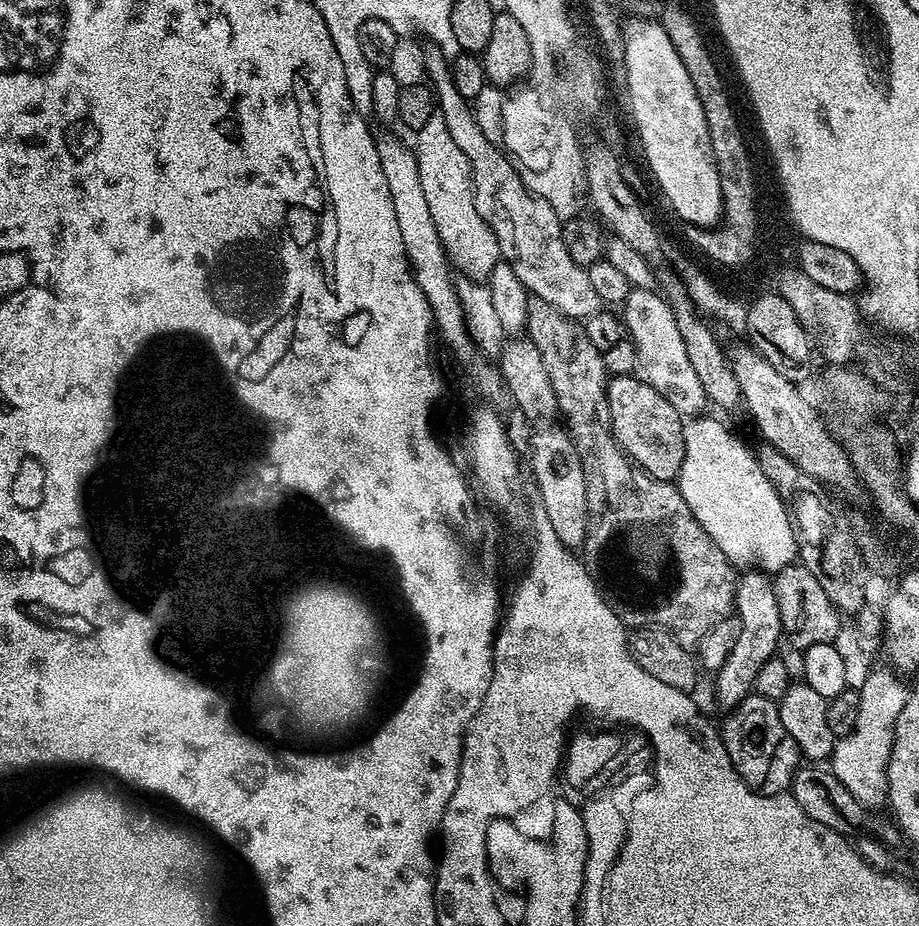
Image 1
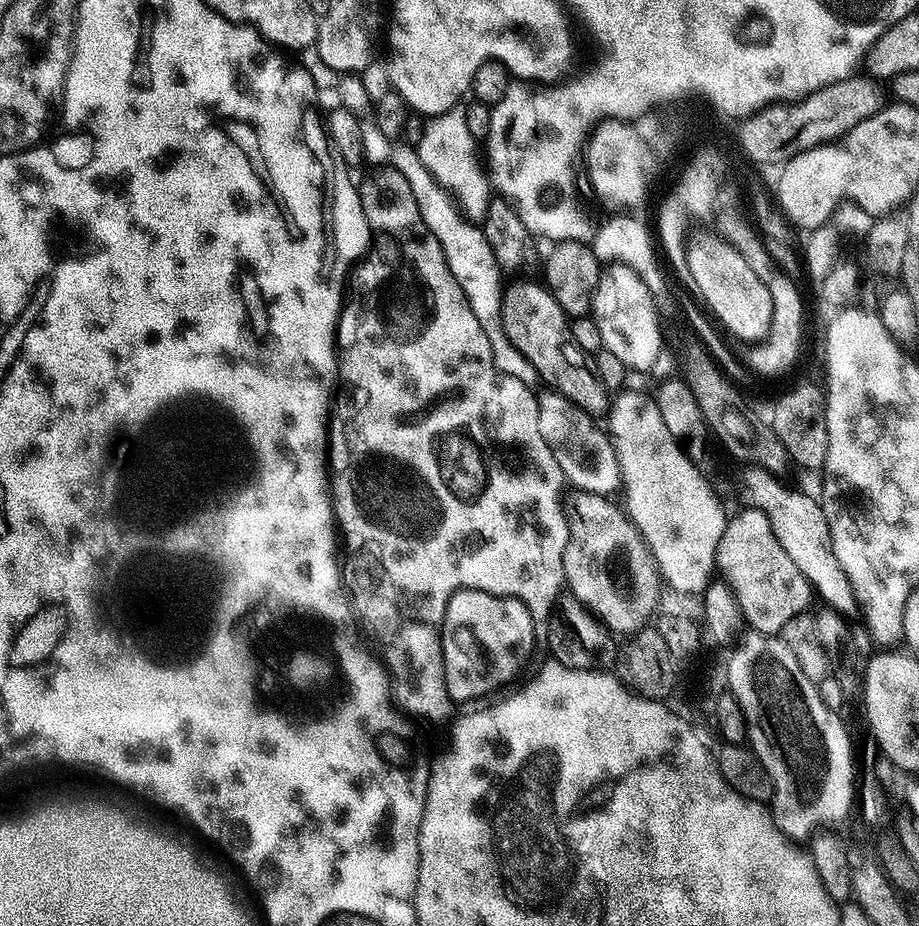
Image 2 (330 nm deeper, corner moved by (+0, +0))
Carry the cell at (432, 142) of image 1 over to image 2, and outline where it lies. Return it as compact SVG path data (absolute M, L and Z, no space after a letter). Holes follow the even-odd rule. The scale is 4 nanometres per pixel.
M460 106L431 117L422 130L422 142L415 145L417 154L422 158L422 166L426 166L430 174L434 174L434 178L456 201L457 208L464 213L465 218L480 222L486 214L486 206L490 206L494 199L494 189L489 173L482 163L481 153L479 156L476 148L478 141L470 134L464 108Z

